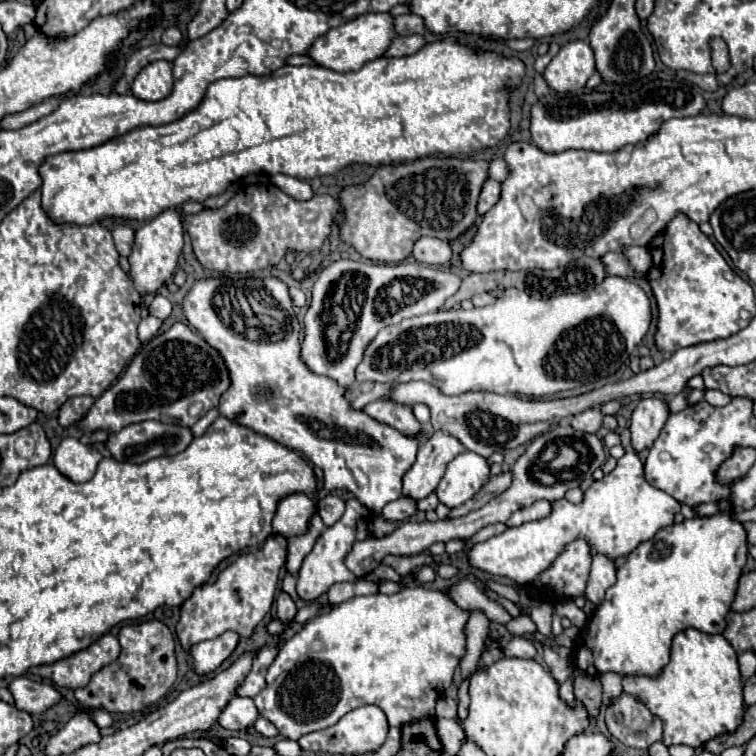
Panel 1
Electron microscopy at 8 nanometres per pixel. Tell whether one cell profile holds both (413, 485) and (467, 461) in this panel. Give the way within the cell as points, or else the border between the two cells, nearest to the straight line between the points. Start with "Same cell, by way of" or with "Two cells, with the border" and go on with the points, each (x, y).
Two cells, with the border (435, 491), (440, 480), (444, 477), (448, 464), (458, 454), (467, 451)

